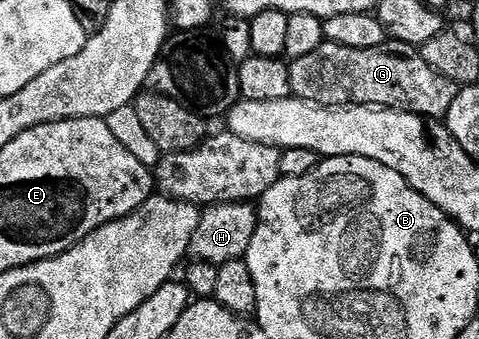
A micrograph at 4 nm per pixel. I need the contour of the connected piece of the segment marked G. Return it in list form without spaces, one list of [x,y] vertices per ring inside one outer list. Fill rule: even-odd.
[[[387,40],[379,48],[347,48],[334,42],[323,43],[315,52],[299,56],[289,62],[291,72],[292,97],[302,98],[320,106],[379,106],[387,110],[406,110],[409,114],[419,114],[426,120],[444,119],[445,113],[455,101],[459,87],[447,76],[439,76],[427,60],[423,60],[420,49],[402,42]]]

